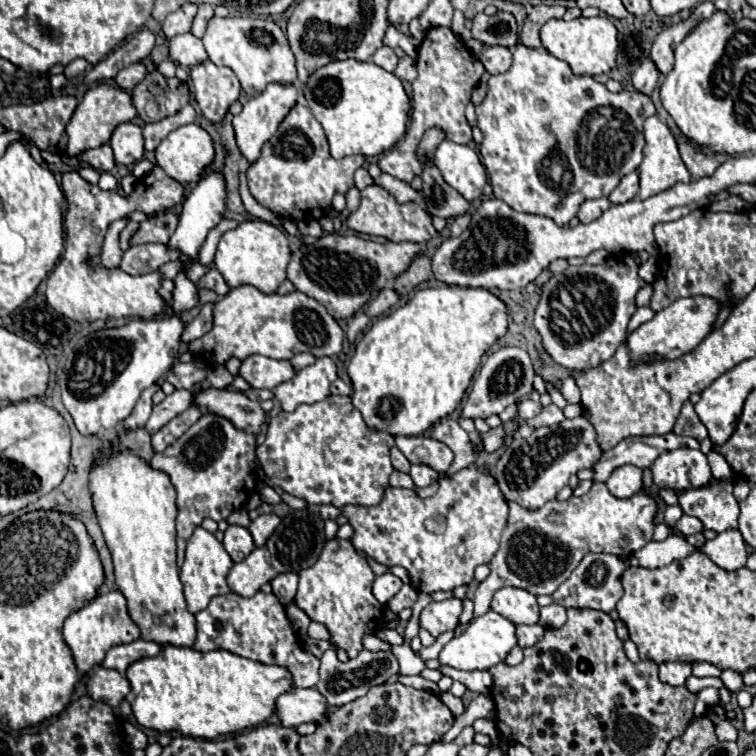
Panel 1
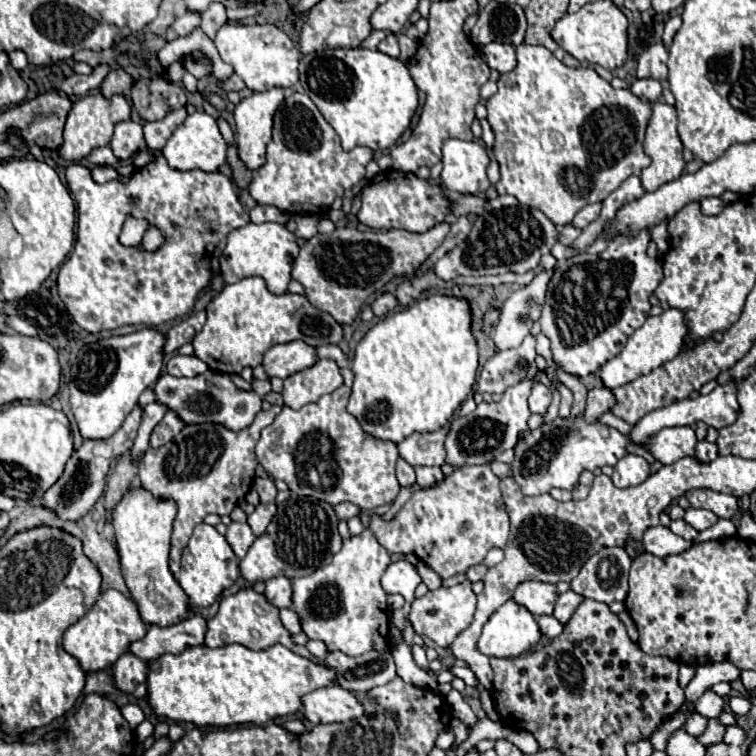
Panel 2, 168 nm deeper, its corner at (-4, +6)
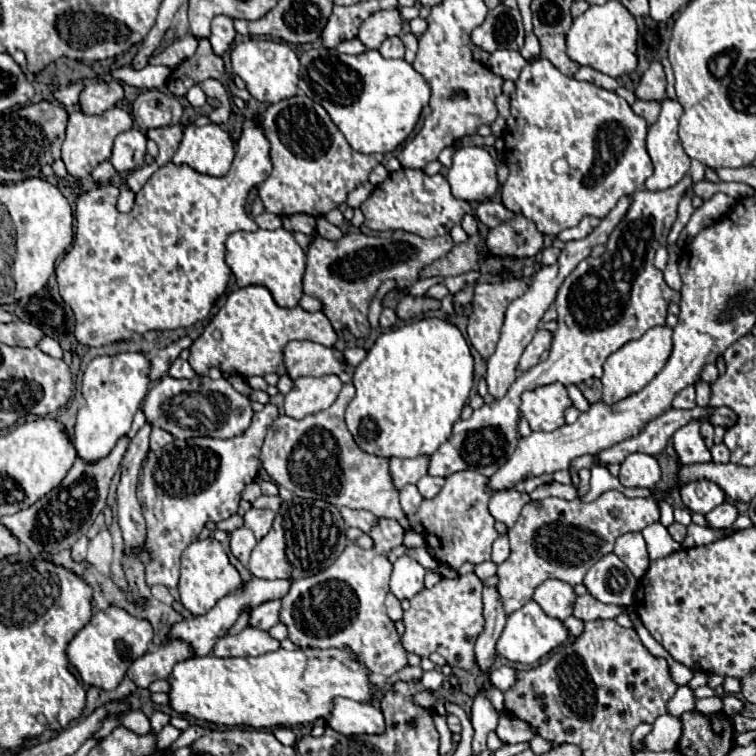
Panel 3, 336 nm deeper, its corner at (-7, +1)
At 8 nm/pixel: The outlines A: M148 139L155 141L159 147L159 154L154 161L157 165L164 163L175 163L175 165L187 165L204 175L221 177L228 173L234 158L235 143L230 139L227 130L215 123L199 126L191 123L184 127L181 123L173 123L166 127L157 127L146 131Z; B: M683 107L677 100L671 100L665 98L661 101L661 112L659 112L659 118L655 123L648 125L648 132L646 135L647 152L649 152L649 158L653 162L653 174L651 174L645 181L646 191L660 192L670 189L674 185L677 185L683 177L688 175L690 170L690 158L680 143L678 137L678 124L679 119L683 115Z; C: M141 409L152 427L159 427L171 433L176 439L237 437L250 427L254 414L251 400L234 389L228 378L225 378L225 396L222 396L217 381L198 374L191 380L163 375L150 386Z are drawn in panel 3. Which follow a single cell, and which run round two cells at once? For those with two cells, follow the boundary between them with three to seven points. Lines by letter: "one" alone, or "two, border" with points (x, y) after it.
A: two, border (184, 127), (180, 142), (172, 155), (172, 161)
B: one
C: one

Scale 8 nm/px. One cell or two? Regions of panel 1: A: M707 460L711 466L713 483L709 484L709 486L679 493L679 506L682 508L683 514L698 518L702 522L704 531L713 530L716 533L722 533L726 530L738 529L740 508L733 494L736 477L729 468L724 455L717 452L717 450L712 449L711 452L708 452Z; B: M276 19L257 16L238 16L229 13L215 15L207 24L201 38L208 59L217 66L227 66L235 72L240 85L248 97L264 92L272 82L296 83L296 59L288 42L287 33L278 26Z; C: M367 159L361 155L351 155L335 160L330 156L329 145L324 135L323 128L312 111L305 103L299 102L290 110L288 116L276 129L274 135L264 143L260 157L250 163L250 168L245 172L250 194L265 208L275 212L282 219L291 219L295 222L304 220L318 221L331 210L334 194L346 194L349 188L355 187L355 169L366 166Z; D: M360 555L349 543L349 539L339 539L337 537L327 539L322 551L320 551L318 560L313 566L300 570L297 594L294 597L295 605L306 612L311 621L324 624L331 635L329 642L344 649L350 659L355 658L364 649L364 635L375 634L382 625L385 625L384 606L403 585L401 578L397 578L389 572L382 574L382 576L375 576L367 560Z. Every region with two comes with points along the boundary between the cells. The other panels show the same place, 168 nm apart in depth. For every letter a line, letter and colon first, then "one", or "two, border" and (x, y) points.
A: one
B: one
C: one
D: two, border (376, 576), (372, 582), (371, 593), (384, 605)

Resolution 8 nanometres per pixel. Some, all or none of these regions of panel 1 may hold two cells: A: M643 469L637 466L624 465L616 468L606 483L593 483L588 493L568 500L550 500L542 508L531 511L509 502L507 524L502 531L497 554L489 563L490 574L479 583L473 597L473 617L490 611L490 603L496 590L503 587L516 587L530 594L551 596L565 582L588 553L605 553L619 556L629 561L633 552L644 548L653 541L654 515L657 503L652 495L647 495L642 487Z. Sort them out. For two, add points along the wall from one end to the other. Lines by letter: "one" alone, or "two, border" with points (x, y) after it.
A: two, border (605, 483), (605, 487), (618, 498), (630, 497), (638, 492), (643, 492)

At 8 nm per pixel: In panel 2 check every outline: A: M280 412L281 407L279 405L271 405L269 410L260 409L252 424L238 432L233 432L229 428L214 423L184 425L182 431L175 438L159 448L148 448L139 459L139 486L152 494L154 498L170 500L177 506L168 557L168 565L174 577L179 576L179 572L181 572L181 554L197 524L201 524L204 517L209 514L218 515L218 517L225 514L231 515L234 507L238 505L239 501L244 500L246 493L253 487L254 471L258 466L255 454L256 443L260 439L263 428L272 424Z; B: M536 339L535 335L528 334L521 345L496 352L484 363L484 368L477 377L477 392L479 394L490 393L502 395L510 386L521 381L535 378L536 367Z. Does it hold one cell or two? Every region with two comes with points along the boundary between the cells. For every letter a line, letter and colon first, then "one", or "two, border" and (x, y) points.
A: one
B: one

